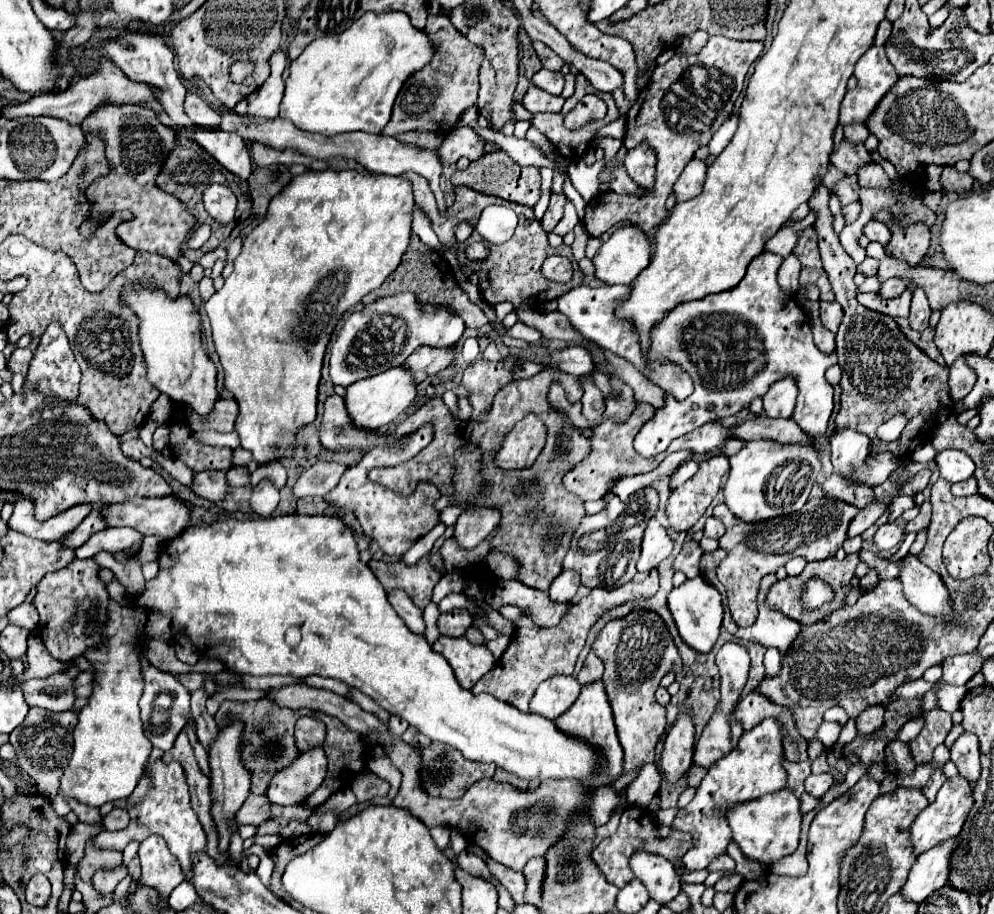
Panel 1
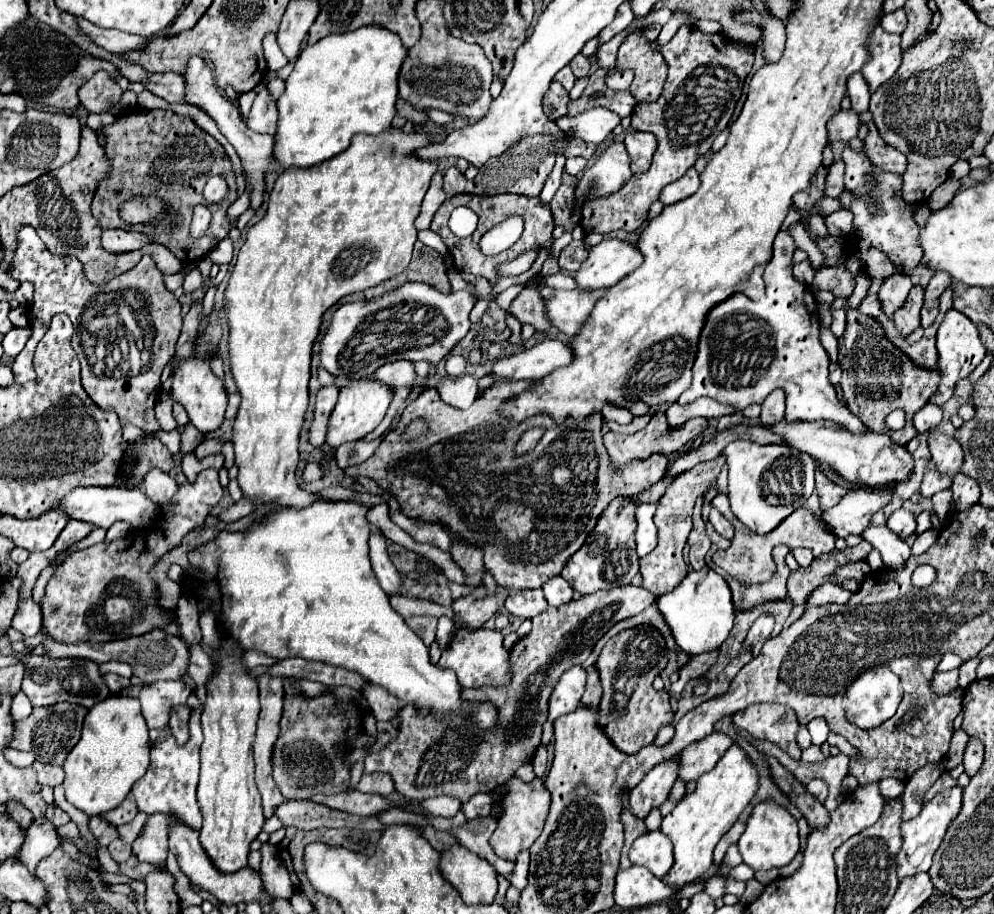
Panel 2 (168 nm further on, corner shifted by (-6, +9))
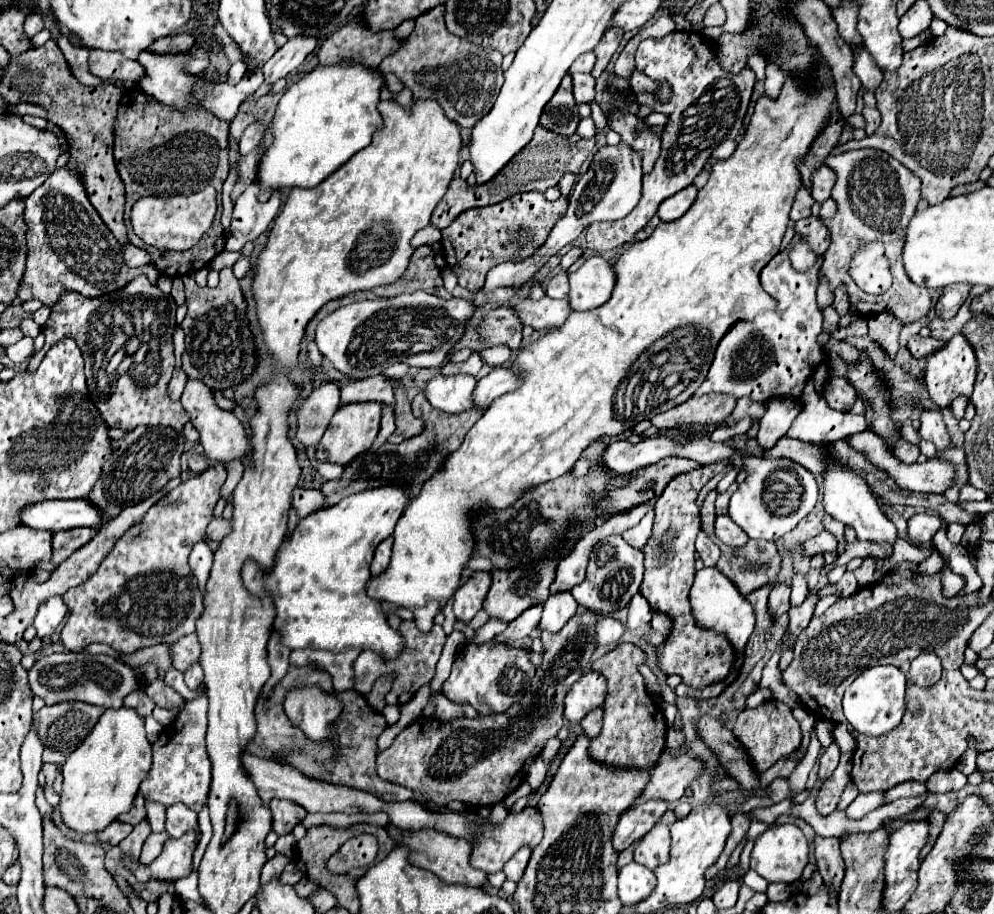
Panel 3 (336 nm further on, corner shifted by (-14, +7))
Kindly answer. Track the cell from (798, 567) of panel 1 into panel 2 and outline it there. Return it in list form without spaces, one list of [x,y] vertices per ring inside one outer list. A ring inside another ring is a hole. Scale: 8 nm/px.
[[[796,548],[791,553],[793,553],[793,557],[799,563],[799,566],[803,568],[809,567],[814,559],[813,553],[807,548]]]

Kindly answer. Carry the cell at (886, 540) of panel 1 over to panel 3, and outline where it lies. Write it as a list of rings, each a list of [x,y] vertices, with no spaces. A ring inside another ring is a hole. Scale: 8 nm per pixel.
[[[919,513],[919,515],[913,515],[907,523],[907,535],[909,539],[917,545],[917,543],[925,543],[925,541],[931,541],[933,533],[941,527],[941,521],[937,515],[931,515],[931,513]]]

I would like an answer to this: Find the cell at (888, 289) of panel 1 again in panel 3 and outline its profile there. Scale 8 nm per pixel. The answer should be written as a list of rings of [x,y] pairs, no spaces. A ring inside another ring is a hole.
[[[889,311],[877,313],[869,319],[869,335],[883,345],[883,349],[889,353],[889,357],[895,357],[899,351],[899,333],[901,323],[895,321],[897,317],[889,315]]]

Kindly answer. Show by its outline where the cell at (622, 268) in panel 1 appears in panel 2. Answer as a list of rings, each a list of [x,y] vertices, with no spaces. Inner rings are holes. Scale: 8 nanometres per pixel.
[[[605,239],[589,249],[589,257],[573,279],[581,291],[607,289],[635,271],[641,263],[643,257],[633,245],[619,239]]]

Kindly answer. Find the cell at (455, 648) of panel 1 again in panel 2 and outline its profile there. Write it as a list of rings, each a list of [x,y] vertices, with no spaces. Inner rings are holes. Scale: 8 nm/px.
[[[457,629],[451,643],[443,649],[439,667],[451,669],[457,673],[459,685],[463,689],[469,687],[501,687],[511,681],[511,667],[509,667],[509,651],[503,647],[503,635],[491,629],[477,629],[477,631],[463,631]]]

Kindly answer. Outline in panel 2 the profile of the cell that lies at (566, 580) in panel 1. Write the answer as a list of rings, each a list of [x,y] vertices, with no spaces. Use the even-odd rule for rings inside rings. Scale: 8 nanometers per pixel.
[[[561,575],[551,577],[551,579],[545,583],[545,587],[541,587],[541,589],[545,589],[545,591],[543,591],[543,593],[545,593],[545,599],[547,599],[547,603],[553,605],[553,607],[565,605],[565,603],[571,601],[573,595],[575,595],[575,591],[571,589],[571,585],[565,583],[565,581],[561,579]]]

